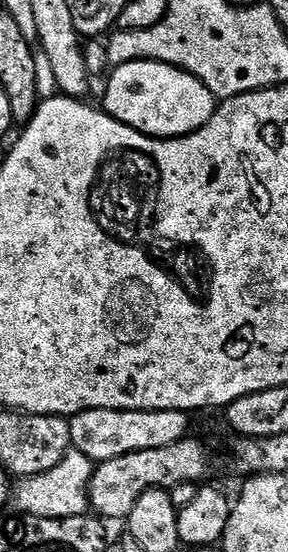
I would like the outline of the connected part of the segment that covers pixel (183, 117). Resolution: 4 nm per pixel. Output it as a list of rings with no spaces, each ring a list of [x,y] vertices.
[[[136,59],[133,63],[125,63],[122,67],[112,68],[113,76],[105,87],[104,110],[108,118],[118,119],[122,128],[139,131],[143,135],[151,135],[154,139],[176,139],[179,135],[190,135],[211,121],[213,112],[217,110],[218,100],[203,86],[190,71],[173,67],[170,63],[154,63],[151,59]]]

